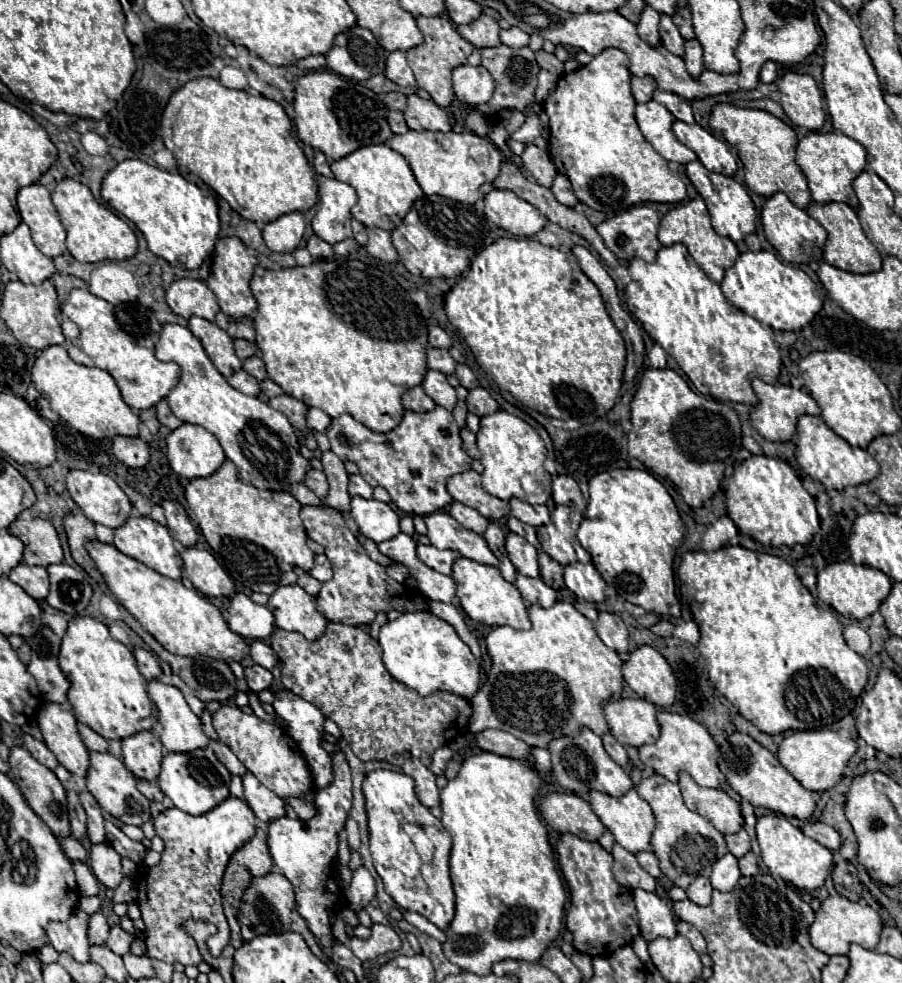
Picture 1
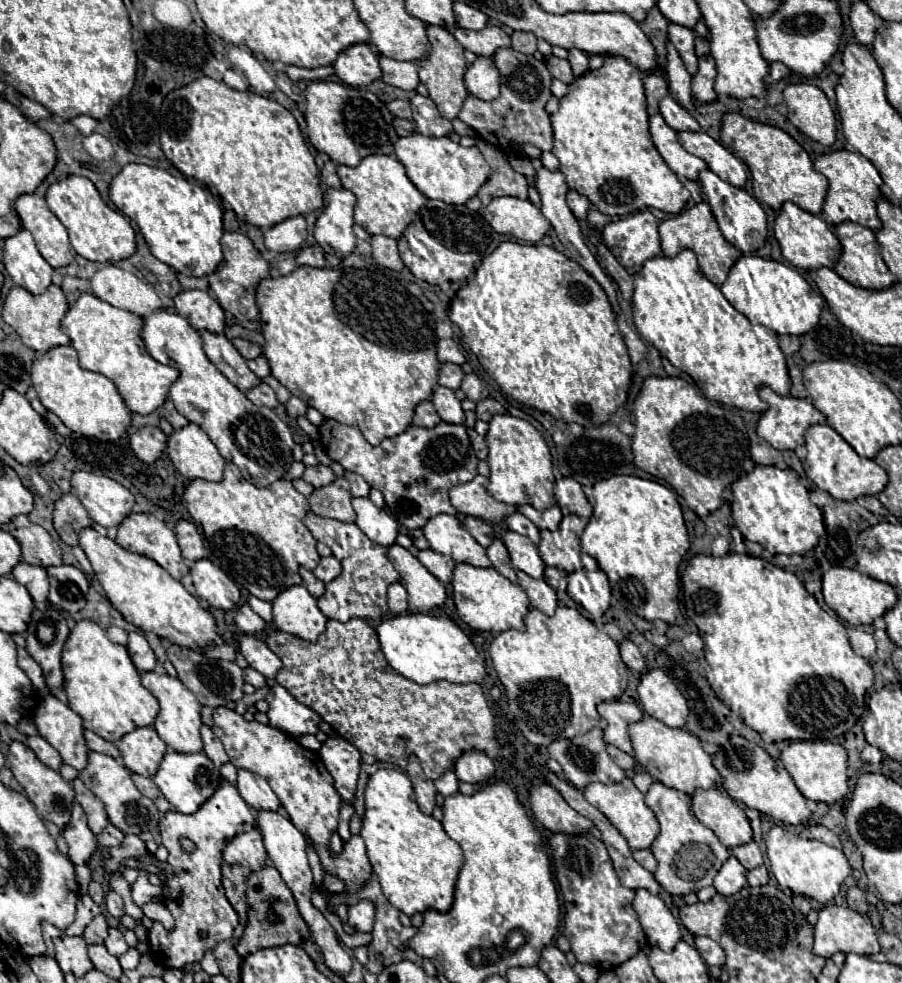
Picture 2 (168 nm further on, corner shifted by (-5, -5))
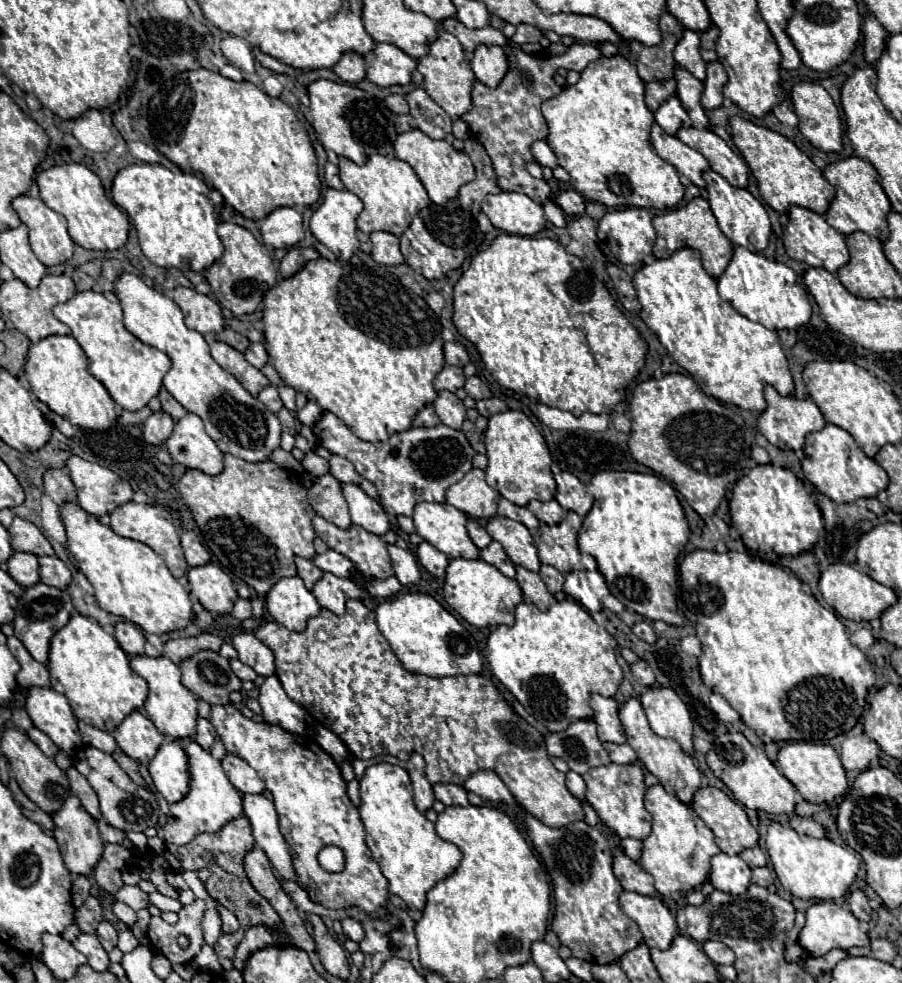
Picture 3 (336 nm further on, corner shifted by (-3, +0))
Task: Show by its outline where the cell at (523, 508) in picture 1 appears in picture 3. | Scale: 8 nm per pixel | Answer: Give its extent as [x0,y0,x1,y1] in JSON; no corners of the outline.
[527,500,567,526]

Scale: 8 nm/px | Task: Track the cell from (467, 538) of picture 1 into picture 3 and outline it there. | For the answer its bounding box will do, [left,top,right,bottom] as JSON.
[413,504,479,558]

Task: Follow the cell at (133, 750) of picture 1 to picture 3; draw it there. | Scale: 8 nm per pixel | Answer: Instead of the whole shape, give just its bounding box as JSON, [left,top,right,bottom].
[113,712,163,764]

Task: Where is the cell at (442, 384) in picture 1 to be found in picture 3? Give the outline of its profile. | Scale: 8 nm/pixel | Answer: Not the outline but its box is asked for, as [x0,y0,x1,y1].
[433,390,465,428]

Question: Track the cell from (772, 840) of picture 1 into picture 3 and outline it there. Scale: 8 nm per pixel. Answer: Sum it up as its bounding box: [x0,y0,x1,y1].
[767,822,859,900]

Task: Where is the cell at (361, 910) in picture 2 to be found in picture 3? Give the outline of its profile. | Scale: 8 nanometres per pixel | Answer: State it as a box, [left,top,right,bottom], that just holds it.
[343,918,365,942]

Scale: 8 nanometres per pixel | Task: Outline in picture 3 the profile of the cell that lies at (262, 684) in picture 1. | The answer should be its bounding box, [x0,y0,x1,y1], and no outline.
[231,660,257,680]

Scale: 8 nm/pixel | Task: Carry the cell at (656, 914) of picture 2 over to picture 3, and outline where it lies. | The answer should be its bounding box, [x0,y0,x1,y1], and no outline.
[619,890,677,950]

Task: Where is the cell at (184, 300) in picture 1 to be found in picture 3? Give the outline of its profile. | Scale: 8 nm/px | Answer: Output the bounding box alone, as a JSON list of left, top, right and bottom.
[173,288,225,334]

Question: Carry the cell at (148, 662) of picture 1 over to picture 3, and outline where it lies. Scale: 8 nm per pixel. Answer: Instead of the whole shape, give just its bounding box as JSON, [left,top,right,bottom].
[115,622,145,656]

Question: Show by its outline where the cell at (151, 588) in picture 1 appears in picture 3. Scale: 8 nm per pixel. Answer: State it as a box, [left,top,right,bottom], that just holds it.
[59,504,195,634]

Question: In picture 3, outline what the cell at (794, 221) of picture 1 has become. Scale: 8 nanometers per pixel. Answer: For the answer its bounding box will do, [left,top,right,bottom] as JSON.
[783,206,849,272]

